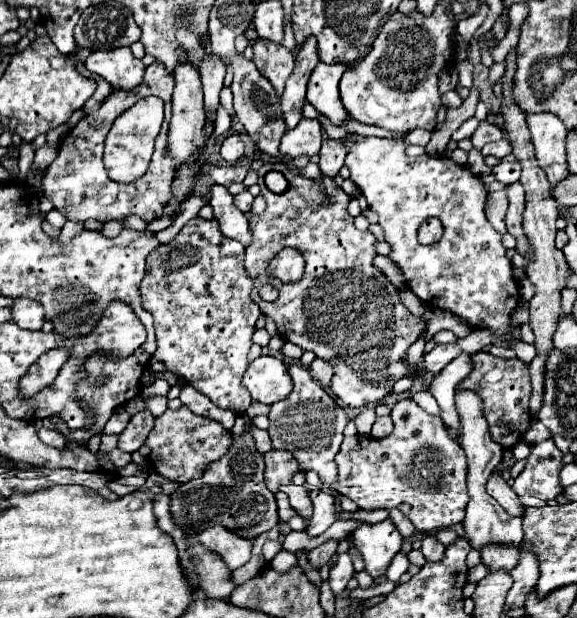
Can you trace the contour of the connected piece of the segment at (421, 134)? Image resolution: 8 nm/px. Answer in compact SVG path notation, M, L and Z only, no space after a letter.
M414 130L414 132L408 132L408 134L406 134L406 142L408 142L408 144L426 146L428 140L430 140L430 136L432 136L432 132L428 132L428 130Z

